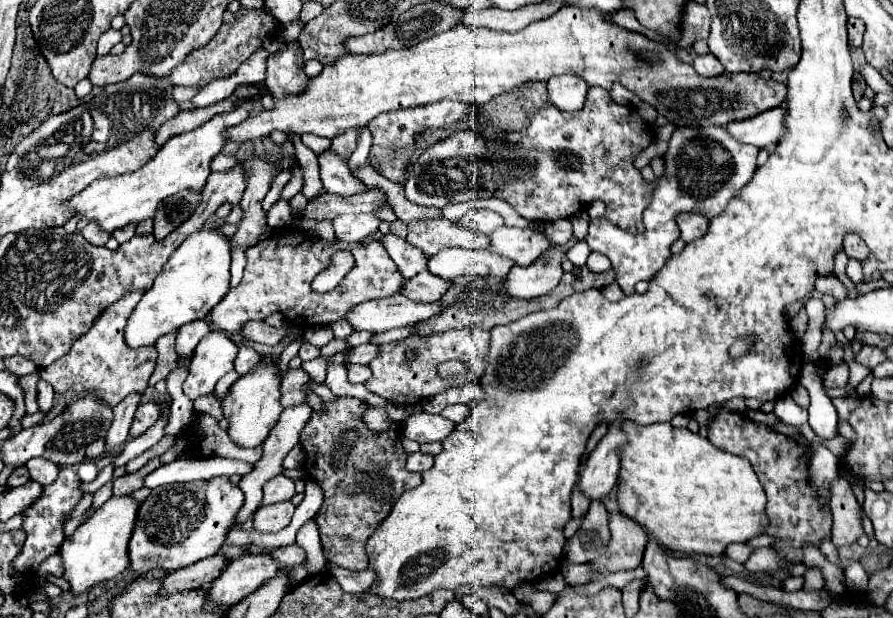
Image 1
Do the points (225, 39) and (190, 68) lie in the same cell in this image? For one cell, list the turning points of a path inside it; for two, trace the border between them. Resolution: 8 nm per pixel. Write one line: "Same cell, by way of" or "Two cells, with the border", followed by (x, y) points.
Same cell, by way of (214, 57)

